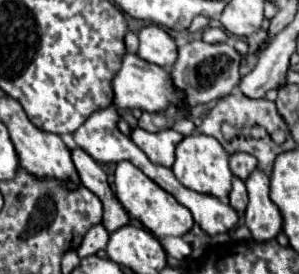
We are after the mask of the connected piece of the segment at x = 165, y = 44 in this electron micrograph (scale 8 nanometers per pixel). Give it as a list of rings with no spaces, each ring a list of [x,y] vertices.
[[[146,25],[138,33],[140,47],[138,47],[138,57],[154,63],[158,67],[170,69],[178,57],[176,53],[176,43],[174,39],[158,25]]]

